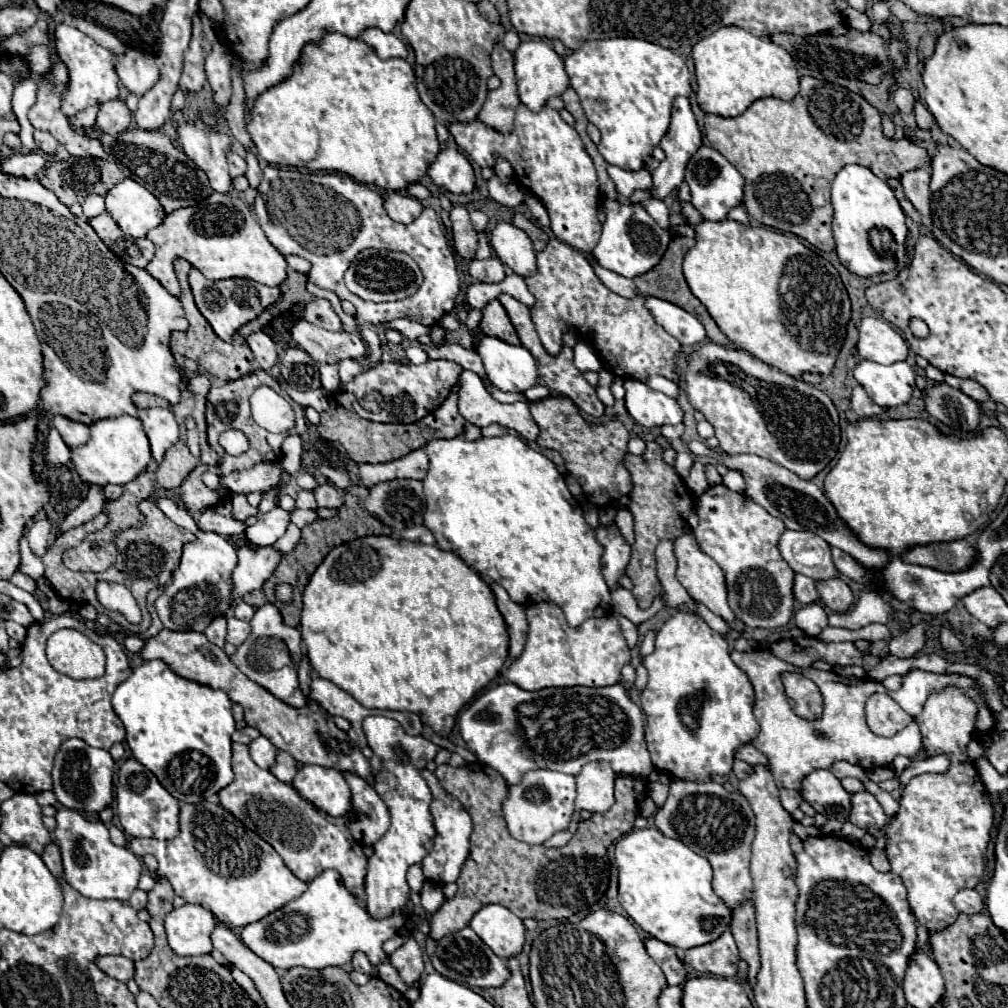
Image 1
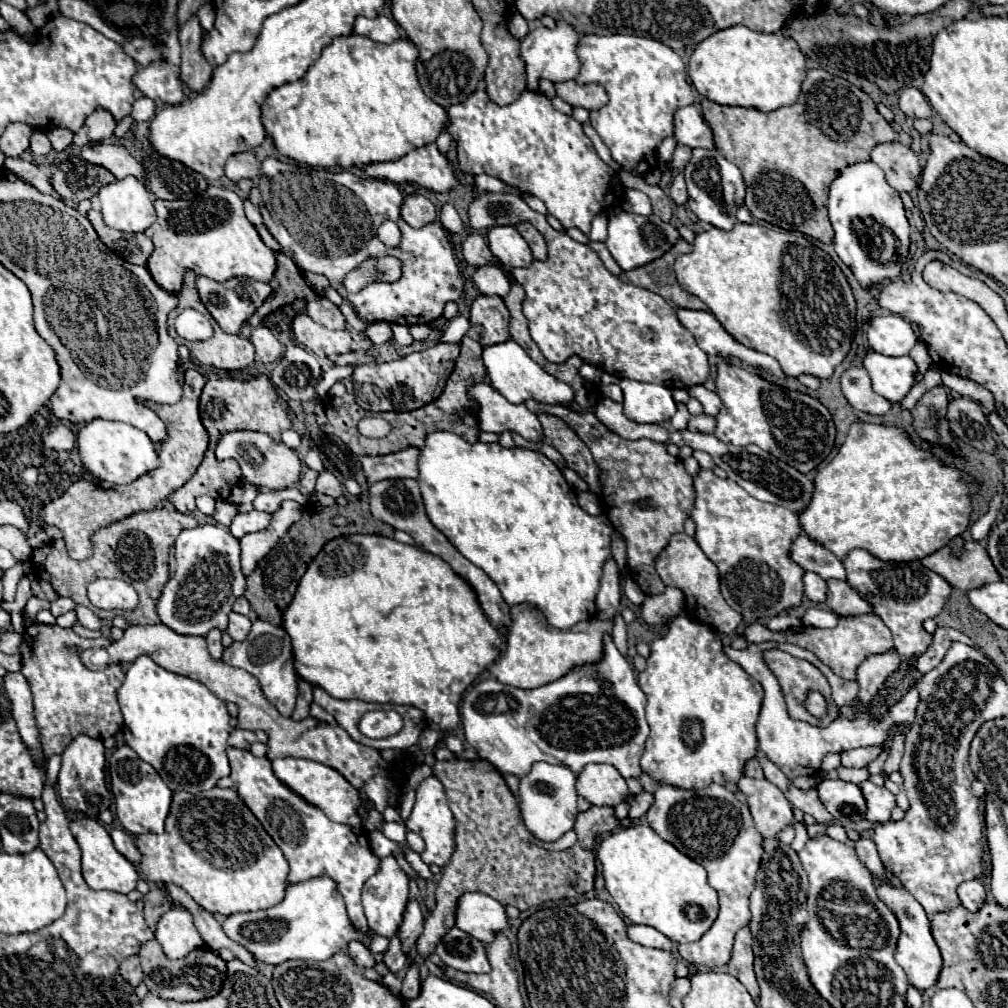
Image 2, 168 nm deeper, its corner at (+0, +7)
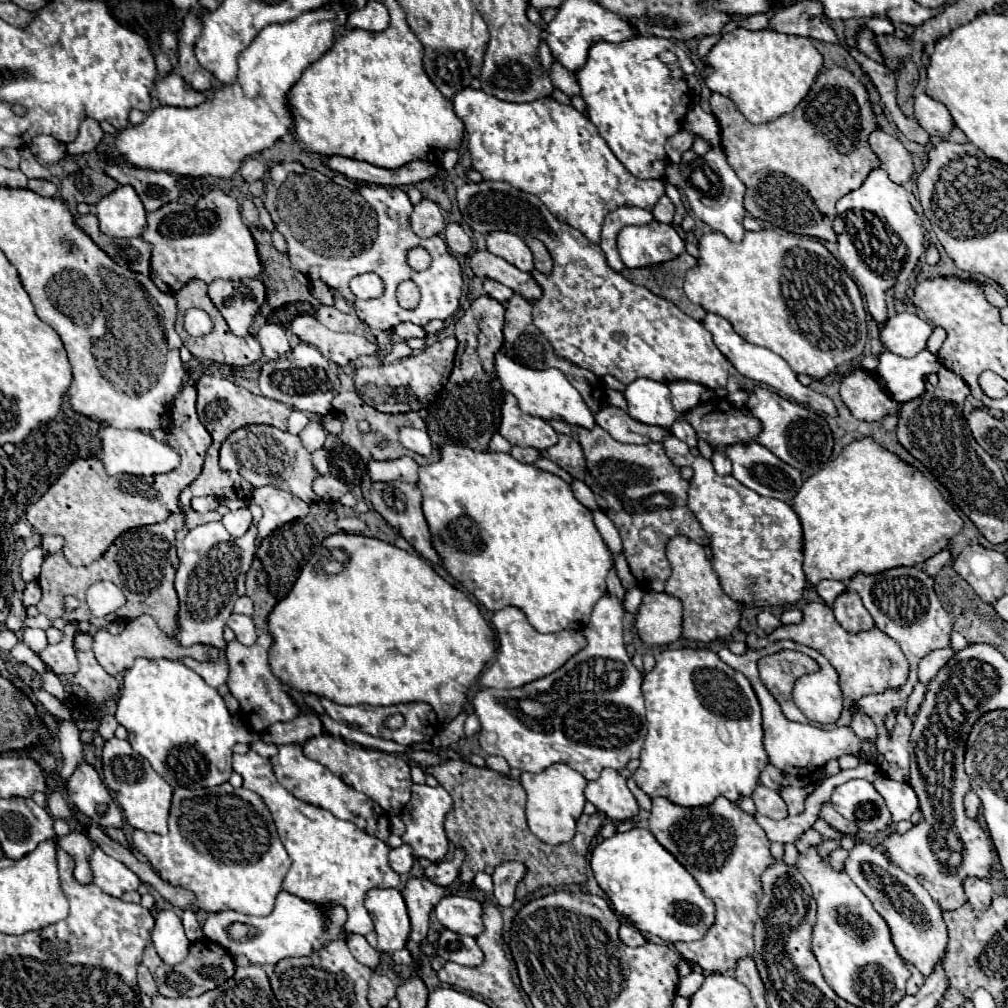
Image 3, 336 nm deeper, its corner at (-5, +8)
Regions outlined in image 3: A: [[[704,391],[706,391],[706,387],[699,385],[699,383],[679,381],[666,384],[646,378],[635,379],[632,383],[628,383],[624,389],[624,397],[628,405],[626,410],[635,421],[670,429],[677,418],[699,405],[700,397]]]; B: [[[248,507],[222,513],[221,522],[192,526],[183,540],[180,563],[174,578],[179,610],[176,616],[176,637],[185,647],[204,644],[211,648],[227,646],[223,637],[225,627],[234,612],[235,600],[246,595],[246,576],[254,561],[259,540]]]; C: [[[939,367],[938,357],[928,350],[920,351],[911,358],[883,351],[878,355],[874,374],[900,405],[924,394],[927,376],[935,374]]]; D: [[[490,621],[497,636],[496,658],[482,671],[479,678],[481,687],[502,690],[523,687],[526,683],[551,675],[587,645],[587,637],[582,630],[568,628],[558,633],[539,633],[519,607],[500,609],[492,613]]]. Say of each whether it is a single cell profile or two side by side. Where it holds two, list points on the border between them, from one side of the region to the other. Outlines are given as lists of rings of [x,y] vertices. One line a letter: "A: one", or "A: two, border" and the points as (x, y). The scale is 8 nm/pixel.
A: two, border (668, 384), (672, 407), (679, 416)
B: two, border (220, 523), (235, 536), (240, 536), (247, 532)
C: one
D: one

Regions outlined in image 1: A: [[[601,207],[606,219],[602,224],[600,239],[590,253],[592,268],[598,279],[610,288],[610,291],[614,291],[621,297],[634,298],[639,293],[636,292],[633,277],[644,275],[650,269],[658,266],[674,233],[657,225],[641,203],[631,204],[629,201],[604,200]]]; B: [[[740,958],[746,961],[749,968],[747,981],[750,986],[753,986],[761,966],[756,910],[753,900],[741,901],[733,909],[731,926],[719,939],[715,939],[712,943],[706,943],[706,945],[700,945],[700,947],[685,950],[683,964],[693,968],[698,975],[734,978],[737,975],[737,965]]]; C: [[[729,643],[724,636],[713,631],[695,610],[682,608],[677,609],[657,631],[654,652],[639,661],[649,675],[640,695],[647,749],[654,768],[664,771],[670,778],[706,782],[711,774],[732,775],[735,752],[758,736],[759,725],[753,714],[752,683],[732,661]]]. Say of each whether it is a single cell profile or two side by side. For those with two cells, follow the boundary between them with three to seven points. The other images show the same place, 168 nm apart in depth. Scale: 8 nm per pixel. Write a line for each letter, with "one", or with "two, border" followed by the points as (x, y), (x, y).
A: two, border (591, 259), (594, 259), (601, 266), (609, 270), (632, 279)
B: two, border (730, 927), (738, 954), (741, 957)
C: one

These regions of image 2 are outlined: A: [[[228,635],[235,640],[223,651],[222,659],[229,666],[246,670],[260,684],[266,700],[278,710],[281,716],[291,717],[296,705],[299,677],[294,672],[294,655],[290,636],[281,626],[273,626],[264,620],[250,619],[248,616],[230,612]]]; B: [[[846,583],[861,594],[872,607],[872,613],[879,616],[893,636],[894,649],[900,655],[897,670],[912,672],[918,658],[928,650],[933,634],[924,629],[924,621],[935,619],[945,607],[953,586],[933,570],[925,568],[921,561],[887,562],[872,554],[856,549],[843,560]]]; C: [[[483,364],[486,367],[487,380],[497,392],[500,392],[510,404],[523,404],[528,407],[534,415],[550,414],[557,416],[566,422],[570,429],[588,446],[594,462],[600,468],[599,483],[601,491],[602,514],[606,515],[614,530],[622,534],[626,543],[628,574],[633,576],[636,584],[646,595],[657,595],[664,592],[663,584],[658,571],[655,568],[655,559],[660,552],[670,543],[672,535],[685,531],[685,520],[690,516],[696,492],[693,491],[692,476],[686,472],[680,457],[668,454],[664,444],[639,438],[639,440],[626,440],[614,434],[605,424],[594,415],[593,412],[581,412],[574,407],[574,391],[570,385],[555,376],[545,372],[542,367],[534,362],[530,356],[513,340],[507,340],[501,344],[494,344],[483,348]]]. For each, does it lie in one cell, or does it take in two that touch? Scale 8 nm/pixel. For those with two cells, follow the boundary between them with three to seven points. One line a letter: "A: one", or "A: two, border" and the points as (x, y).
A: two, border (252, 620), (247, 636), (235, 642)
B: one
C: two, border (525, 403), (530, 398), (543, 403), (573, 407)

